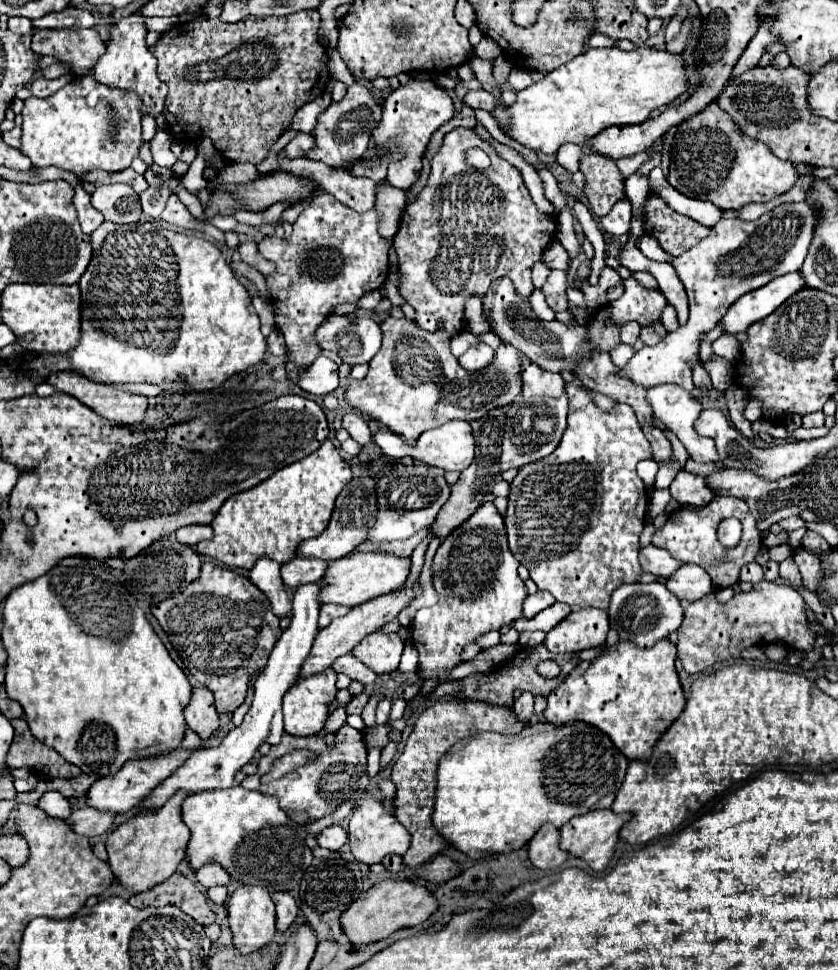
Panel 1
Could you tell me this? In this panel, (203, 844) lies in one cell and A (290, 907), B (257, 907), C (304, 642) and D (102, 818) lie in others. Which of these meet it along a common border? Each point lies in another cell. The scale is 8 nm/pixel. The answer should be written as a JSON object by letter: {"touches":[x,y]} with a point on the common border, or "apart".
{"A":{"touches":[284,890]},"B":{"touches":[258,885]},"C":{"touches":[213,789]},"D":"apart"}

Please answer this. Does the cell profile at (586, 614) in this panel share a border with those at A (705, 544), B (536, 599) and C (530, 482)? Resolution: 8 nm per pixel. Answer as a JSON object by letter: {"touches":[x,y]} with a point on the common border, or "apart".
{"A":"apart","B":"apart","C":{"touches":[590,606]}}

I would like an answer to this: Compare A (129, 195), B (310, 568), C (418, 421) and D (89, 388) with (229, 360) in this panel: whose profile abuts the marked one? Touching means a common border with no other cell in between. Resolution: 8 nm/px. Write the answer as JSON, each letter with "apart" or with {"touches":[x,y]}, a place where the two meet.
{"A":{"touches":[119,224]},"B":"apart","C":"apart","D":{"touches":[100,383]}}

